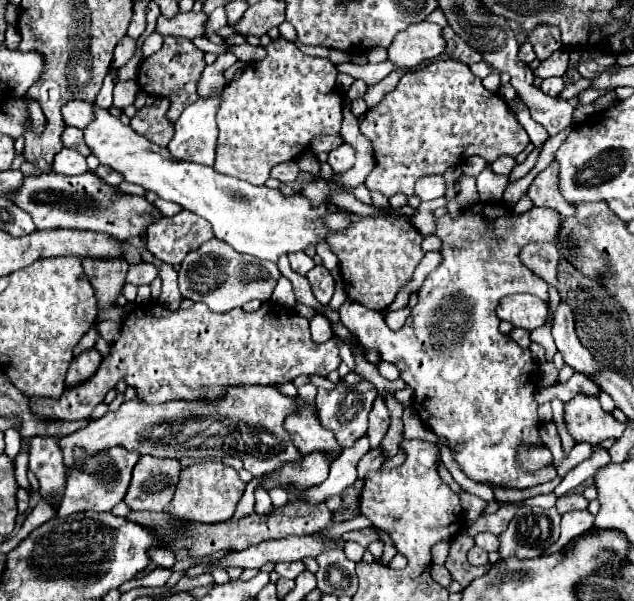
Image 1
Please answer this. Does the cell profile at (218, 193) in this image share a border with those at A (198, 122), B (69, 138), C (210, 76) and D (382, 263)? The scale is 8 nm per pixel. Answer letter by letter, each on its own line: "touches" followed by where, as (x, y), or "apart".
A: touches (186, 160)
B: touches (86, 142)
C: apart
D: touches (342, 230)

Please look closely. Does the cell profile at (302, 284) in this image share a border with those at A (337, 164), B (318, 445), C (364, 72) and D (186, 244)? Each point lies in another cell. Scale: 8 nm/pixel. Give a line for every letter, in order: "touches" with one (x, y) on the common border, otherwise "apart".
A: apart
B: apart
C: apart
D: apart

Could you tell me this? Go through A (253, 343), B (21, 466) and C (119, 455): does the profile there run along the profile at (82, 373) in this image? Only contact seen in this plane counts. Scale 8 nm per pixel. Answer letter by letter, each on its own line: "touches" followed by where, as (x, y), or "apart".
A: touches (89, 377)
B: apart
C: apart

